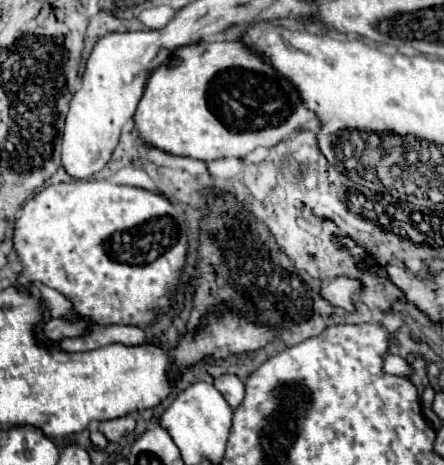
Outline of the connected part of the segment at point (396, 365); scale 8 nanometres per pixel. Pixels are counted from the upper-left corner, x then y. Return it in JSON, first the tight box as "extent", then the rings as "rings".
{"extent":[383,354,413,378],"rings":[[[387,354],[385,356],[385,364],[383,364],[385,372],[387,374],[393,374],[393,376],[403,376],[403,378],[409,378],[413,374],[413,366],[401,358],[401,356],[393,356],[393,354]]]}

